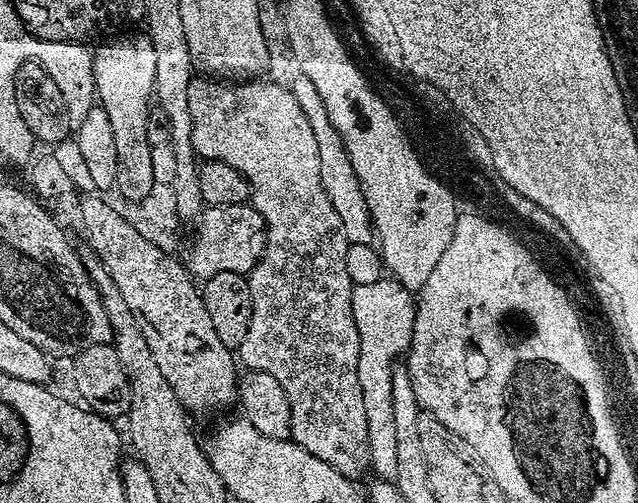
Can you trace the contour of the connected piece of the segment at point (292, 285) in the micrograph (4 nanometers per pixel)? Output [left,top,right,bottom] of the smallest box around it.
[188,78,370,478]

